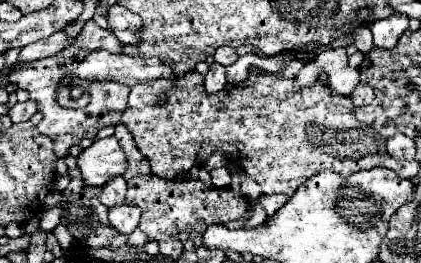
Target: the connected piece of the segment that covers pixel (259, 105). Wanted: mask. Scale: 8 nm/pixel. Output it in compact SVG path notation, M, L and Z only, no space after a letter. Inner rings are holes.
M250 67L246 81L228 83L220 93L206 93L204 79L196 69L188 71L176 81L142 81L130 91L130 101L124 109L122 123L132 133L136 147L150 161L152 175L164 179L174 179L188 173L194 165L202 165L216 151L222 151L232 165L248 173L266 195L292 195L304 183L304 179L326 169L332 169L338 175L350 175L370 167L392 169L392 165L388 165L392 159L384 149L386 139L354 119L354 105L350 97L332 95L330 89L318 81L310 87L296 89L294 77L278 77L258 67ZM160 97L164 97L164 105L158 105Z

